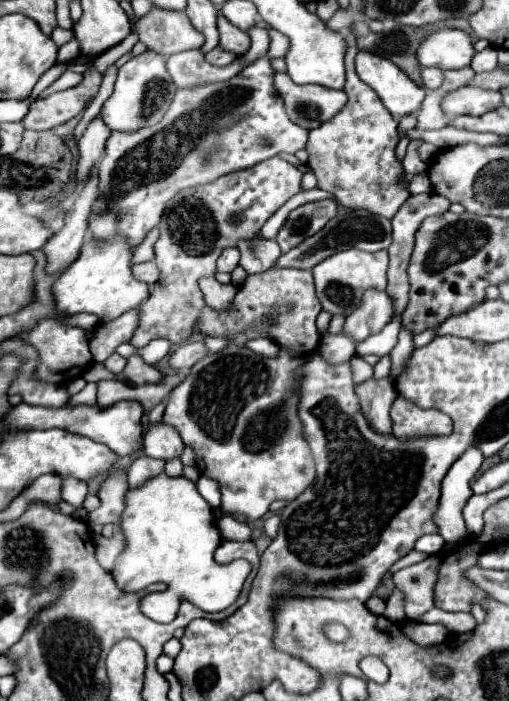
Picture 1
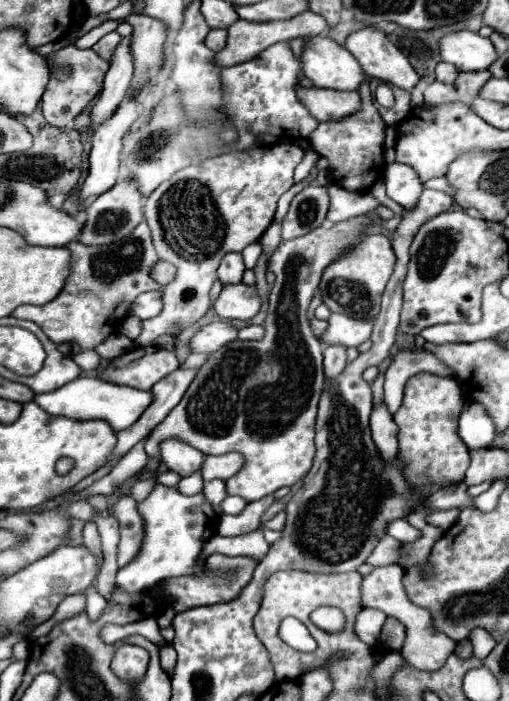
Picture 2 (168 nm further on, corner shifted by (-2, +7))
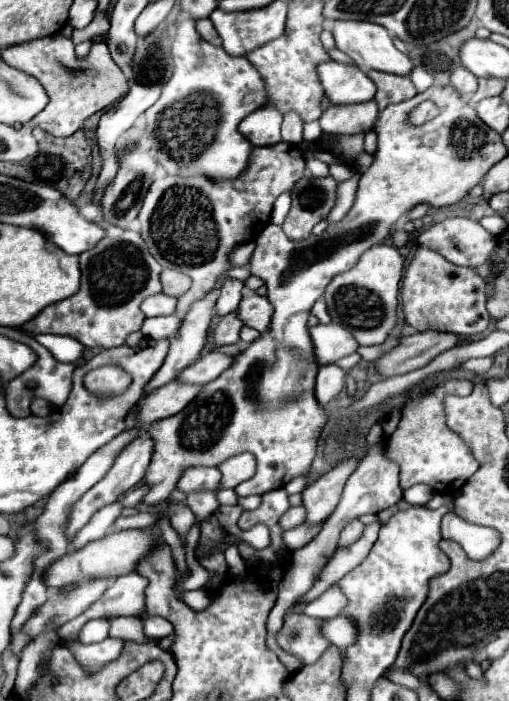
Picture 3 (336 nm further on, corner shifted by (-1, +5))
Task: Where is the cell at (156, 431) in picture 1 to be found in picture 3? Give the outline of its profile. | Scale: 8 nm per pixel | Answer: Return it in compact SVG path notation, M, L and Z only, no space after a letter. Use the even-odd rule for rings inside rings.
M192 466L188 470L184 470L184 474L178 480L178 490L182 492L192 492L192 490L200 490L200 488L208 488L208 490L218 490L218 482L220 482L220 472L218 468L204 468L204 466Z

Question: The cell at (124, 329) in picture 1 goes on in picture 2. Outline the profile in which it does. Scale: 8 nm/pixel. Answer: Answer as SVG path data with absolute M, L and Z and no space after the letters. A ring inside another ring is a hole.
M161 290L155 292L147 292L143 296L137 296L133 308L131 308L131 316L137 316L139 320L149 320L155 318L161 310L163 310L163 302L161 302Z

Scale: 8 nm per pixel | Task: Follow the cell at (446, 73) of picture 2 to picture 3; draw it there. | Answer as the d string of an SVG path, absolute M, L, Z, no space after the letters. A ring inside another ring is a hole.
M458 66L452 74L450 74L450 84L458 90L458 94L472 94L474 90L476 90L476 86L478 86L478 82L476 82L476 76L472 74L472 72L468 72L466 68L462 68L462 66Z

